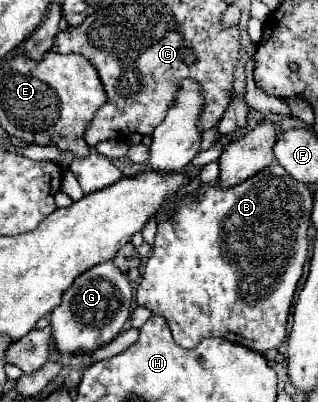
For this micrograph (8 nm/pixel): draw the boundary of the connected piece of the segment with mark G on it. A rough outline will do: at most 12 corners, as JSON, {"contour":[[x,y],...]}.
{"contour":[[109,260],[51,312],[57,350],[91,352],[129,318],[133,292]]}

